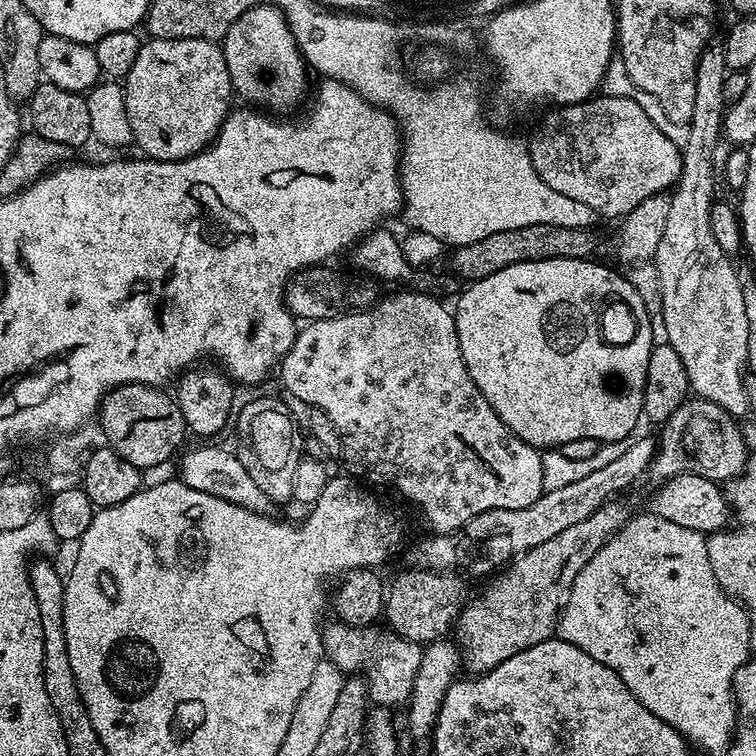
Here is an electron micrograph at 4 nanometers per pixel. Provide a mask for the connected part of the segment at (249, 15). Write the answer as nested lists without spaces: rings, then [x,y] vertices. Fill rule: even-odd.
[[[257,2],[253,8],[246,10],[246,14],[242,14],[242,18],[238,18],[238,22],[234,22],[234,26],[230,26],[230,30],[224,35],[222,47],[226,66],[230,70],[232,87],[235,95],[239,99],[240,96],[244,99],[241,101],[252,106],[259,106],[272,114],[288,114],[291,113],[288,111],[303,98],[304,91],[308,88],[310,72],[304,63],[304,55],[296,45],[294,34],[290,30],[286,18],[272,3]]]

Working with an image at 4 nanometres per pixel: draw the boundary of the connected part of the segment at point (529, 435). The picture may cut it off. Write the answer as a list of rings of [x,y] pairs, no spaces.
[[[560,257],[538,262],[518,262],[515,266],[506,266],[506,270],[498,270],[498,274],[490,274],[490,278],[471,281],[461,291],[455,304],[454,315],[458,346],[462,346],[462,362],[466,362],[466,370],[470,370],[474,386],[482,390],[494,414],[498,414],[498,418],[502,418],[502,422],[510,426],[510,430],[518,434],[518,438],[522,438],[522,442],[541,450],[559,449],[561,444],[575,442],[578,438],[594,438],[605,442],[624,439],[637,431],[636,423],[641,423],[644,411],[646,366],[650,362],[654,345],[650,334],[650,314],[646,314],[646,306],[642,306],[638,290],[634,290],[623,271],[615,272],[614,269],[599,264],[596,258]]]

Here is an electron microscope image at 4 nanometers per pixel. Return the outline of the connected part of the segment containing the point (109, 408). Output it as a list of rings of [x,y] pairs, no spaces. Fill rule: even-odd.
[[[123,384],[105,392],[99,420],[100,428],[108,439],[105,440],[107,447],[122,454],[126,462],[141,470],[171,461],[185,447],[182,410],[169,393],[167,396],[164,390],[150,384]]]

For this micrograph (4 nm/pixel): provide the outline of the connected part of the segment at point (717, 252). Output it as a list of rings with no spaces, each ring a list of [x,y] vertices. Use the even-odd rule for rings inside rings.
[[[705,50],[700,56],[694,78],[694,114],[686,126],[688,137],[682,140],[682,170],[671,193],[670,214],[666,217],[654,263],[662,290],[668,345],[682,358],[682,366],[686,366],[689,389],[699,399],[714,402],[714,406],[722,406],[732,416],[744,418],[750,412],[744,385],[749,371],[750,322],[746,322],[737,265],[718,246],[714,230],[710,230],[712,191],[716,188],[712,159],[716,156],[716,147],[722,144],[726,111],[724,80],[730,71],[724,65],[723,51],[712,51]]]

